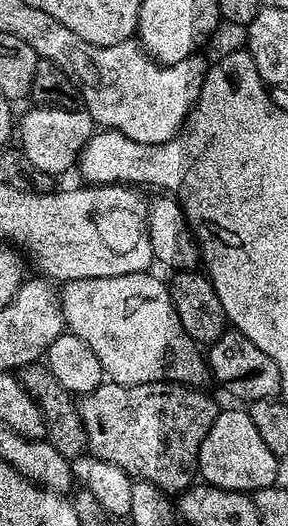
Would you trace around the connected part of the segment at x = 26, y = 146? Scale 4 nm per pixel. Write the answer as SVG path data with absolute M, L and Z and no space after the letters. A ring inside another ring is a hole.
M43 106L29 107L29 112L18 120L18 147L21 152L46 174L60 178L63 172L77 167L80 151L89 147L88 139L92 136L94 125L92 115L80 108L46 108Z

